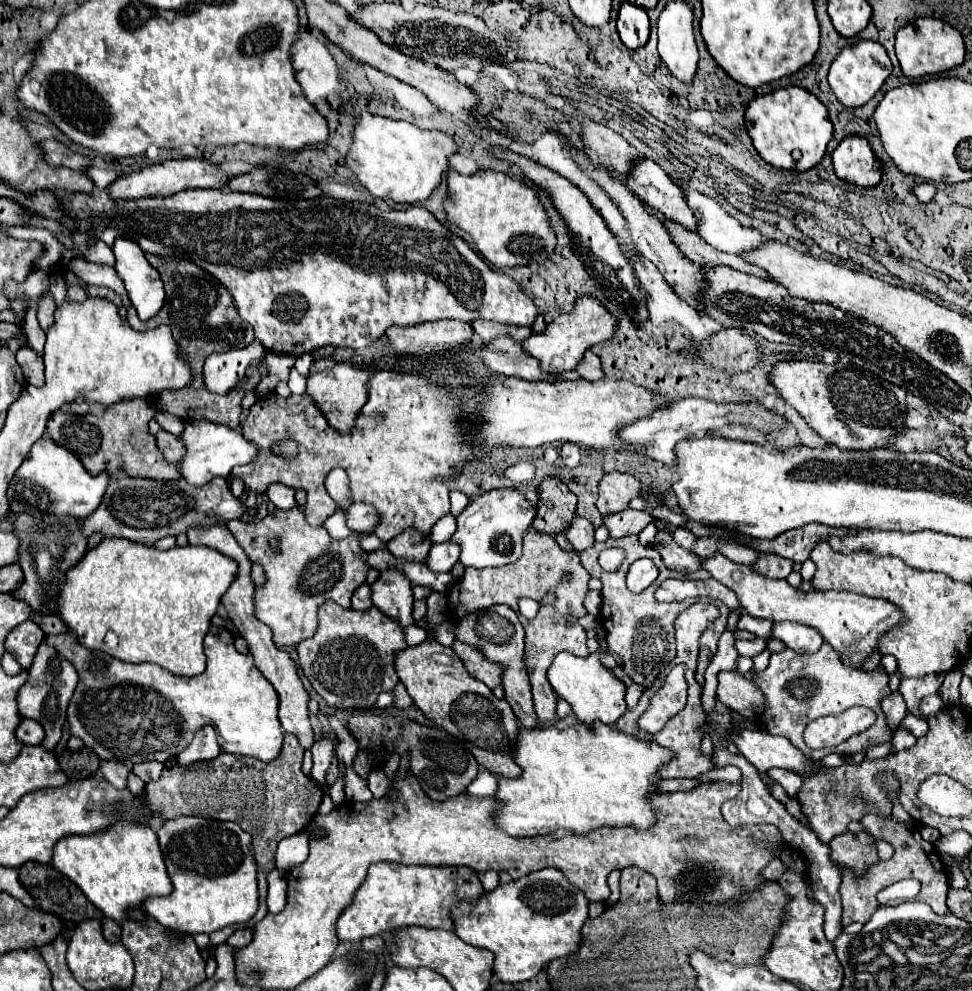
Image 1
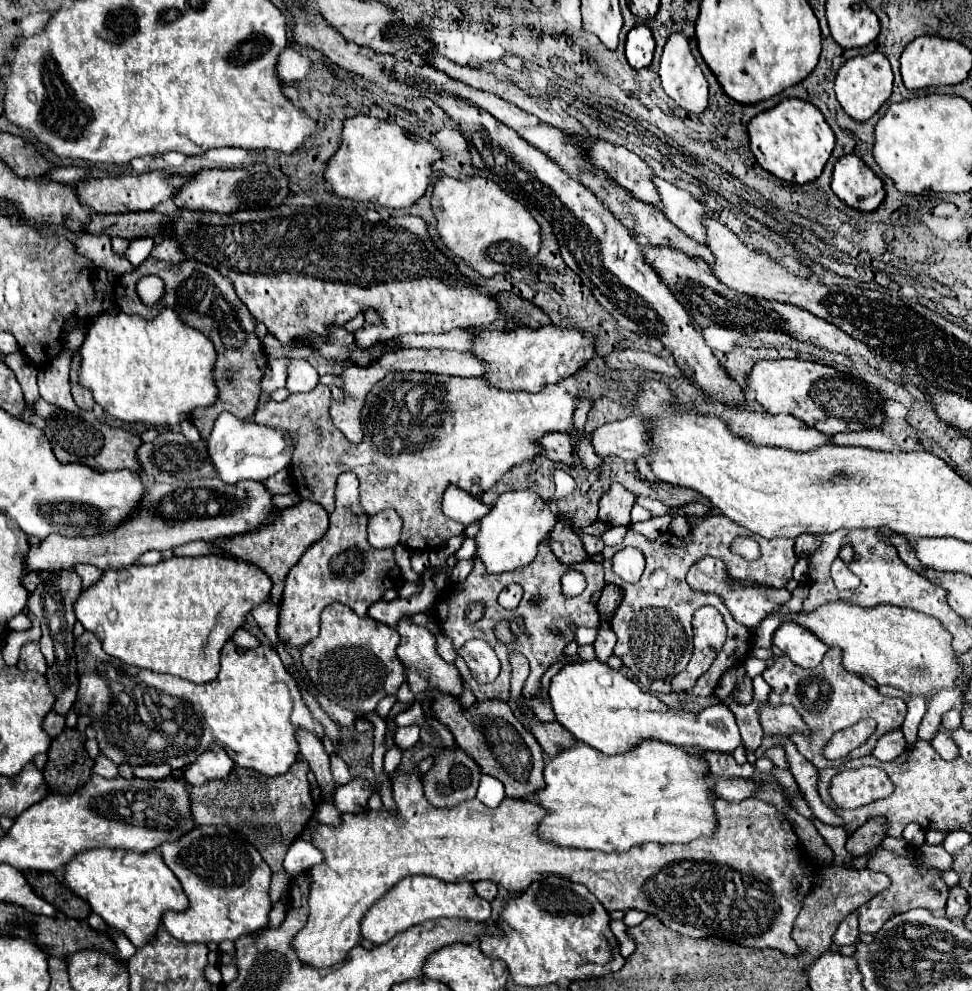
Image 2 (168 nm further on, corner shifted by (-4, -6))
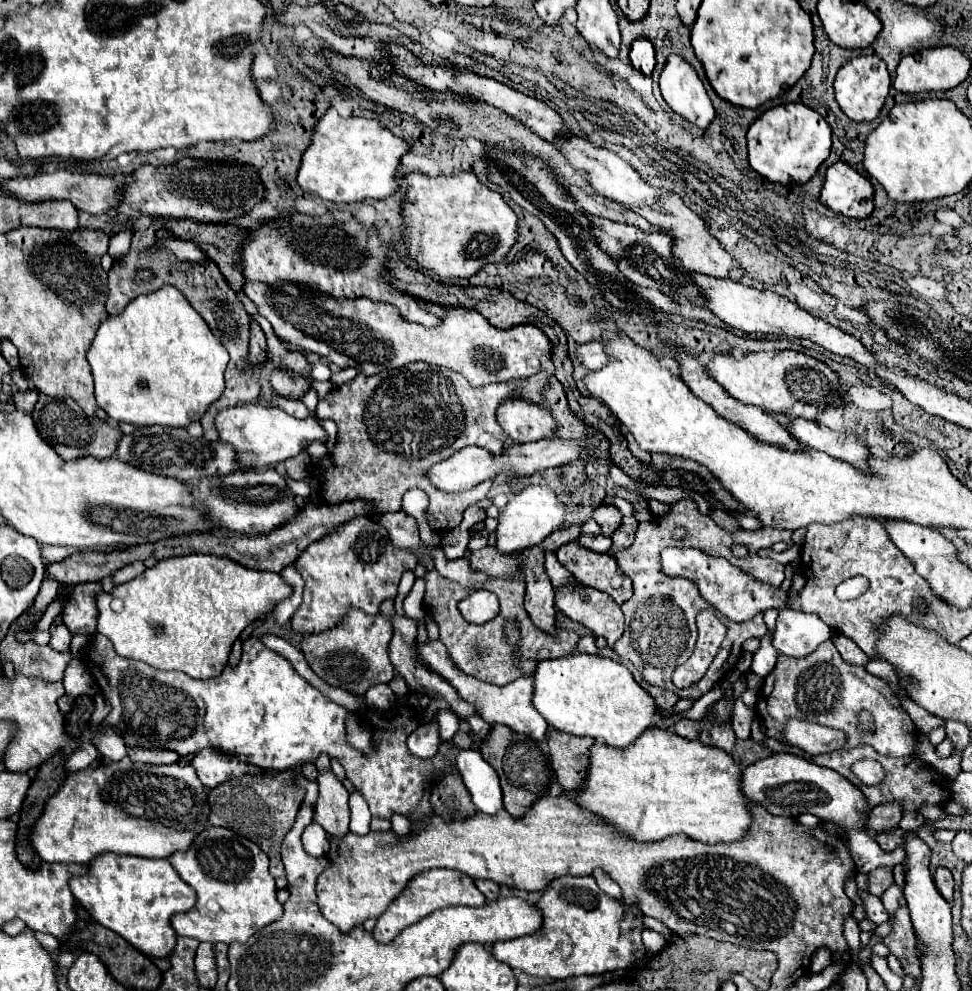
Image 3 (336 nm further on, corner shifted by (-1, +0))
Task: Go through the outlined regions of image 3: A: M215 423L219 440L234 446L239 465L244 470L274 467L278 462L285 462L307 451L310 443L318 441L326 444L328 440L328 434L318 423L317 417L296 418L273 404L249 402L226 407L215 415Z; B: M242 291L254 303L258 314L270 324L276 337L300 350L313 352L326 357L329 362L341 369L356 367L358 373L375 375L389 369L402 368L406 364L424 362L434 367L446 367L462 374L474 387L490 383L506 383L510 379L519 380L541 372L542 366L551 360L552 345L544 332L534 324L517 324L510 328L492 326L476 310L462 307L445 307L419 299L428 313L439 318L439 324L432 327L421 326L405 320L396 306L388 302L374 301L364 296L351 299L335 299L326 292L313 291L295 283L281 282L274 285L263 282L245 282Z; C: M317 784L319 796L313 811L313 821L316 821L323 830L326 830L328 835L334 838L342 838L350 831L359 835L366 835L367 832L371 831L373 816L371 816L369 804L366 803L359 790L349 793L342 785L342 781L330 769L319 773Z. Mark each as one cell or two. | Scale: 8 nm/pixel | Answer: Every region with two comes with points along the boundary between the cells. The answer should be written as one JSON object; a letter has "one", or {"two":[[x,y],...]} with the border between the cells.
{"A":"one","B":"one","C":{"two":[[349,793],[348,807],[350,820],[348,828],[350,830]]}}

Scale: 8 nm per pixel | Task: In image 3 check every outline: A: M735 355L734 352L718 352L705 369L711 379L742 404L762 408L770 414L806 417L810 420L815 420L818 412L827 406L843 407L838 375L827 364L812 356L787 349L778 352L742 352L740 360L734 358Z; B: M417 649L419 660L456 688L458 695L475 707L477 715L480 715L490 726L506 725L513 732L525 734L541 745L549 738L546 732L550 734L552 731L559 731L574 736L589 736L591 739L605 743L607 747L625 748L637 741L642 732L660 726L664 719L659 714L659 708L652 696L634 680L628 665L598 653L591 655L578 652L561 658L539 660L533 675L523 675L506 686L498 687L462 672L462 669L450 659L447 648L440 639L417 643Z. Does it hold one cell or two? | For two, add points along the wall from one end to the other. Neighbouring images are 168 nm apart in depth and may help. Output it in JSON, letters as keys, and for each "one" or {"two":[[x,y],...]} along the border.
{"A":"one","B":{"two":[[533,675],[531,703],[552,730]]}}

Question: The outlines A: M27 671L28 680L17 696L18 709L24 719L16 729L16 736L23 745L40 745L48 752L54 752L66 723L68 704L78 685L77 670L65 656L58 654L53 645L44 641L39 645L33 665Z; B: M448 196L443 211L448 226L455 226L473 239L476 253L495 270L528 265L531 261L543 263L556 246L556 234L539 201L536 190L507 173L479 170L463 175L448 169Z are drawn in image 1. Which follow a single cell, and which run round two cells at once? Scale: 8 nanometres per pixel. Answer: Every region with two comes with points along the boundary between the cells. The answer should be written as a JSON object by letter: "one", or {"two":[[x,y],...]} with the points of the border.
{"A":{"two":[[24,718],[36,719],[43,728],[44,735],[40,745]]},"B":"one"}

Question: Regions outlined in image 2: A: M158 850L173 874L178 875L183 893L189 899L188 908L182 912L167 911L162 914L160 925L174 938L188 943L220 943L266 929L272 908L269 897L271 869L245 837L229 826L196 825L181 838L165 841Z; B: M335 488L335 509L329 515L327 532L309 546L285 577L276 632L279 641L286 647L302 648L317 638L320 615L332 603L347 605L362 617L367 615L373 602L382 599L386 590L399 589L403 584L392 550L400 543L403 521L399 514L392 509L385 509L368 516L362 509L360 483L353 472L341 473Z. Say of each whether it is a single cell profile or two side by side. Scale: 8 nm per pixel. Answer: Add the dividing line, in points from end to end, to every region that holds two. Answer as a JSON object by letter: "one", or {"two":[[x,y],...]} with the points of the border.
{"A":"one","B":{"two":[[368,516],[366,524],[367,540],[374,547],[391,549]]}}

